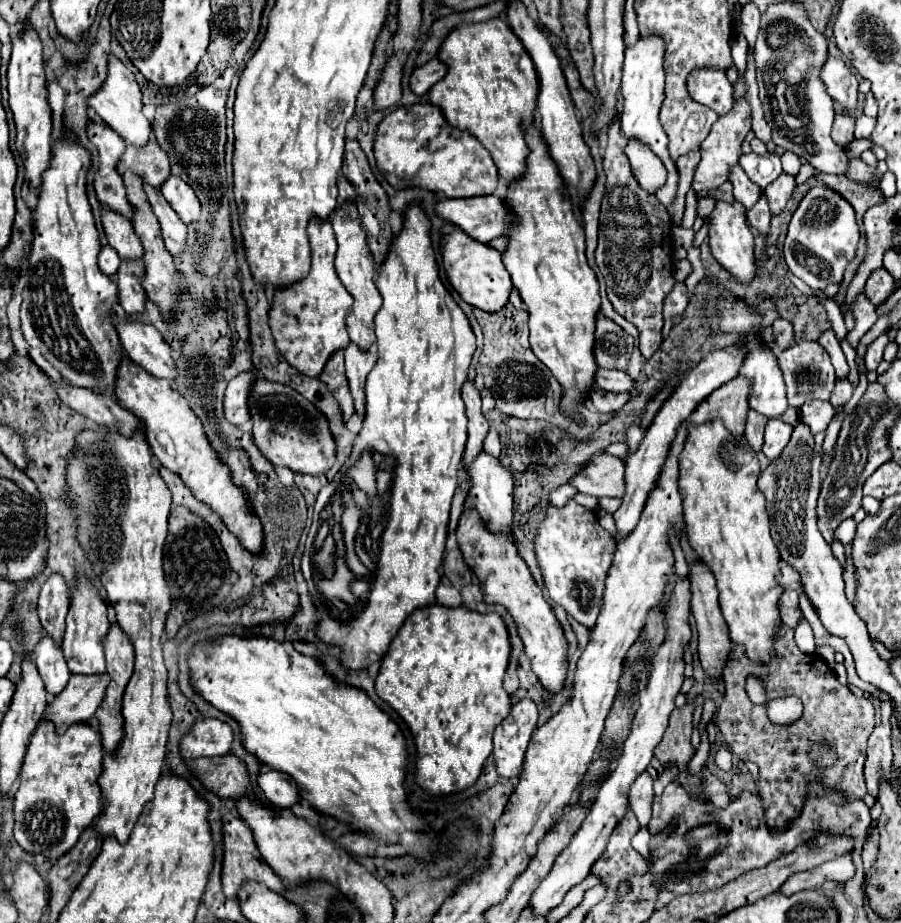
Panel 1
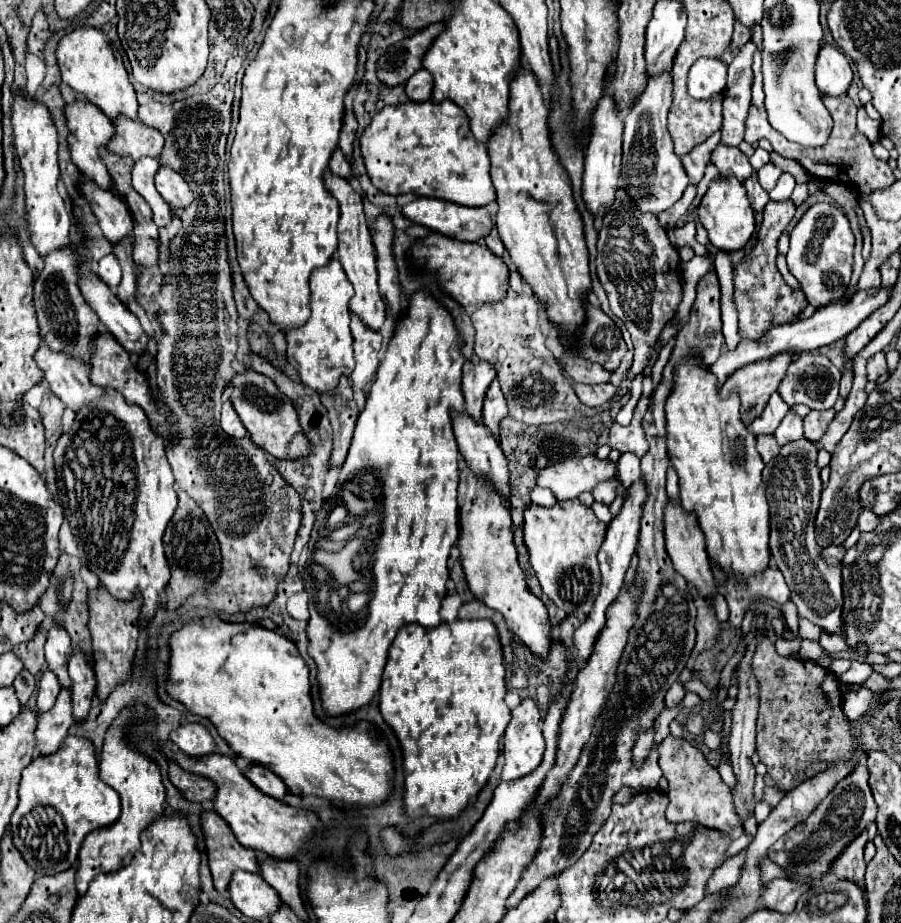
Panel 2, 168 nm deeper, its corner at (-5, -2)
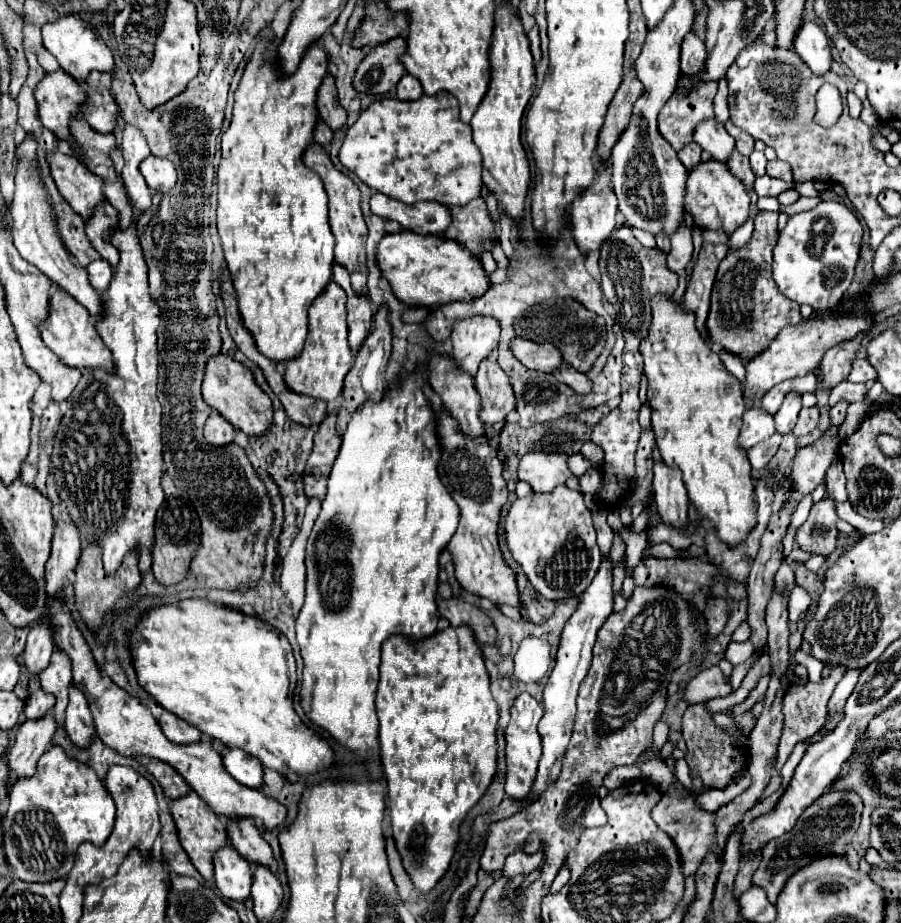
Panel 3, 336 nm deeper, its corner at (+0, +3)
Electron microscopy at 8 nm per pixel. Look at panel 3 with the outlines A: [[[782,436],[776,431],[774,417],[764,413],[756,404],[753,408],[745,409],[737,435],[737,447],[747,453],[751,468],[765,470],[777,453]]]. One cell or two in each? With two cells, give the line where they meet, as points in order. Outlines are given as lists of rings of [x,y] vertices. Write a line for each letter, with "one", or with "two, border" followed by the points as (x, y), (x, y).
A: two, border (777, 433), (773, 433), (756, 443), (746, 452)

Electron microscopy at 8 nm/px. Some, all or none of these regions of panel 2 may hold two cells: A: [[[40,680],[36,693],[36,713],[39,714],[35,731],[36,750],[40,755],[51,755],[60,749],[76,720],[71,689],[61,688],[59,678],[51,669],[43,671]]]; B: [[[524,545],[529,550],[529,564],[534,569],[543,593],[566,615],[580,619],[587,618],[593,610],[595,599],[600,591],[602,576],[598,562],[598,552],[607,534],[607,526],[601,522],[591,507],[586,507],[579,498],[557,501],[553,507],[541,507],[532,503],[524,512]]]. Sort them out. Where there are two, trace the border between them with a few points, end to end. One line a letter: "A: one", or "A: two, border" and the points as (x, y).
A: two, border (61, 688), (55, 702), (39, 714)
B: one

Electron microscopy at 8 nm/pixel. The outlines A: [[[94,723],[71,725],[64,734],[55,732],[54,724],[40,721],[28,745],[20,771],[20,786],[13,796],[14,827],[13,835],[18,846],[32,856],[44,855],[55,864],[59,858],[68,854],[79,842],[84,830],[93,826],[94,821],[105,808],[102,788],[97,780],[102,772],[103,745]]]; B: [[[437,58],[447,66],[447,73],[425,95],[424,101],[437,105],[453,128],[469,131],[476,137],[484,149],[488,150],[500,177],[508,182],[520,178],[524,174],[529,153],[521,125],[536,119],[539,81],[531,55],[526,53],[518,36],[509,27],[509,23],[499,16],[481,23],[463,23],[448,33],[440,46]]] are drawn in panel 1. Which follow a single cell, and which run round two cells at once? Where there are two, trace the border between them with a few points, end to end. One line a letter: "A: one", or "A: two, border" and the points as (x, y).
A: one
B: one

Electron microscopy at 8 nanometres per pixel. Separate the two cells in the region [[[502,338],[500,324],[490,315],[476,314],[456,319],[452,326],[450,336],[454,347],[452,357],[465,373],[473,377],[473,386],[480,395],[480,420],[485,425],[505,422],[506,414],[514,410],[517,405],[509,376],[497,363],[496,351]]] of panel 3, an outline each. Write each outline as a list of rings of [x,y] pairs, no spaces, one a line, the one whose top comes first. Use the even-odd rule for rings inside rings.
[[[472,315],[467,318],[456,319],[451,331],[450,340],[454,350],[452,357],[458,363],[458,366],[470,377],[477,374],[480,362],[488,358],[492,351],[497,351],[499,341],[502,340],[502,331],[496,318],[490,315]]]
[[[495,351],[480,362],[473,386],[480,395],[480,420],[485,425],[505,422],[506,414],[516,408],[513,386],[498,365]]]

